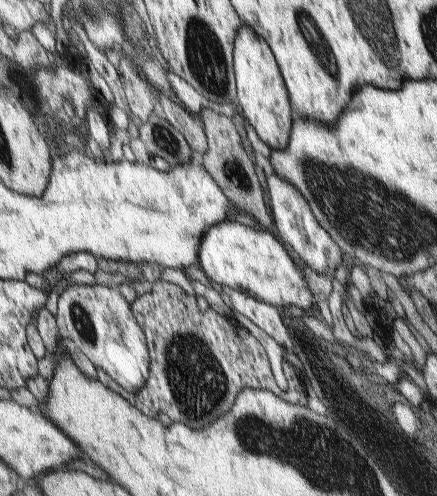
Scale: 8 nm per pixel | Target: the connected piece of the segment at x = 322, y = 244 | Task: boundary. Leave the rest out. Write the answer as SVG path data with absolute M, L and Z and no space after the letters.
M273 170L263 176L263 182L268 191L268 198L270 198L271 214L274 226L278 230L278 236L281 236L282 240L290 245L290 248L294 248L298 256L314 272L333 279L336 276L336 269L342 262L343 252L337 241L330 236L329 232L326 232L325 228L322 228L317 216L314 216L309 201L305 199L305 196L302 196L301 192L298 192L296 186L290 184L290 181L286 180L285 177L274 174Z

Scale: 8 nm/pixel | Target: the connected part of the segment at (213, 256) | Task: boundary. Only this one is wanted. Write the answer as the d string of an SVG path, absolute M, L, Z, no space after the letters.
M230 220L217 224L204 236L196 268L199 276L204 275L222 287L238 289L266 304L270 302L272 290L274 308L284 310L294 304L303 311L316 309L314 294L310 292L302 268L268 230L256 230Z

